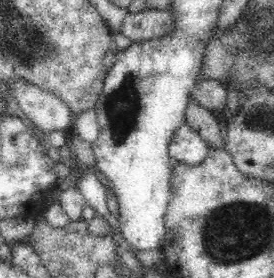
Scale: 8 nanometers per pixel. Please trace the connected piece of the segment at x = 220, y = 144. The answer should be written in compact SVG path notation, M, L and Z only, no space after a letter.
M189 94L189 102L185 110L185 122L195 129L210 145L210 148L225 148L225 139L221 136L221 122L211 113L207 107L197 104Z

